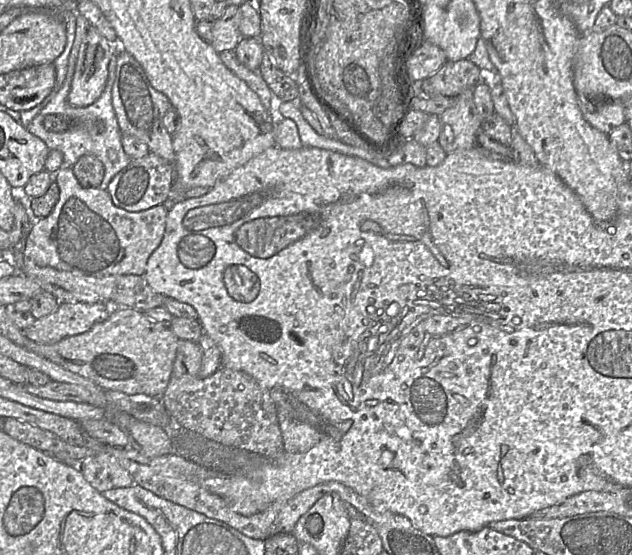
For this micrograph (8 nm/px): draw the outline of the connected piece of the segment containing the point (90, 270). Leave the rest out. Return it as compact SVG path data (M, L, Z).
M62 166L54 174L54 182L60 189L59 200L50 215L33 222L24 240L25 256L39 266L94 277L143 276L150 255L160 245L164 236L168 205L160 204L138 212L127 211L114 204L107 189L83 187L70 166Z

